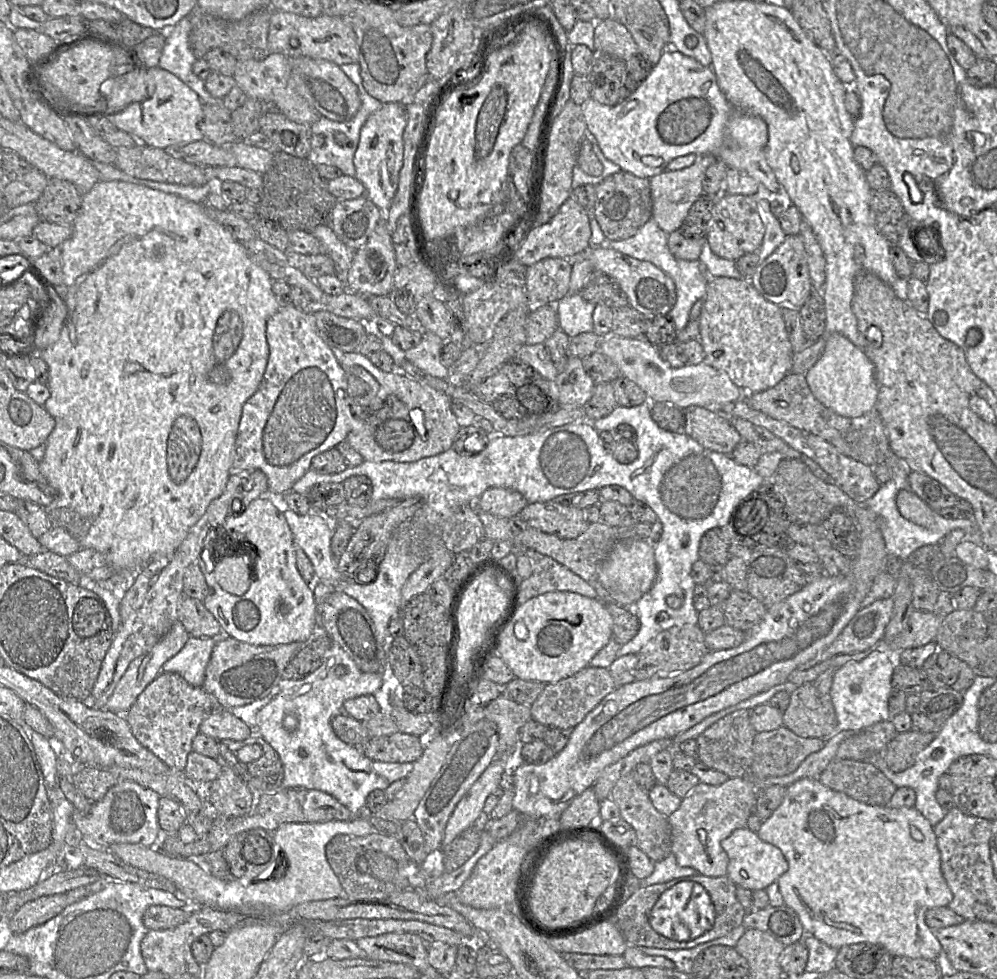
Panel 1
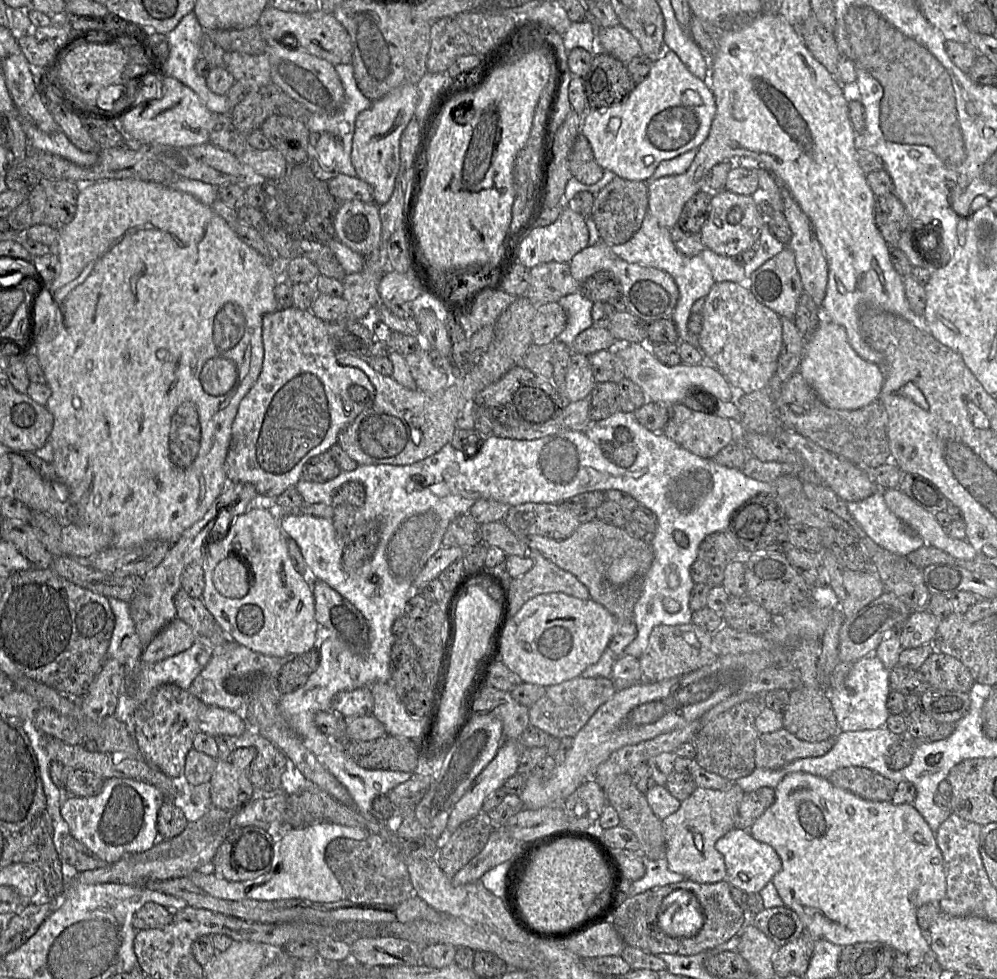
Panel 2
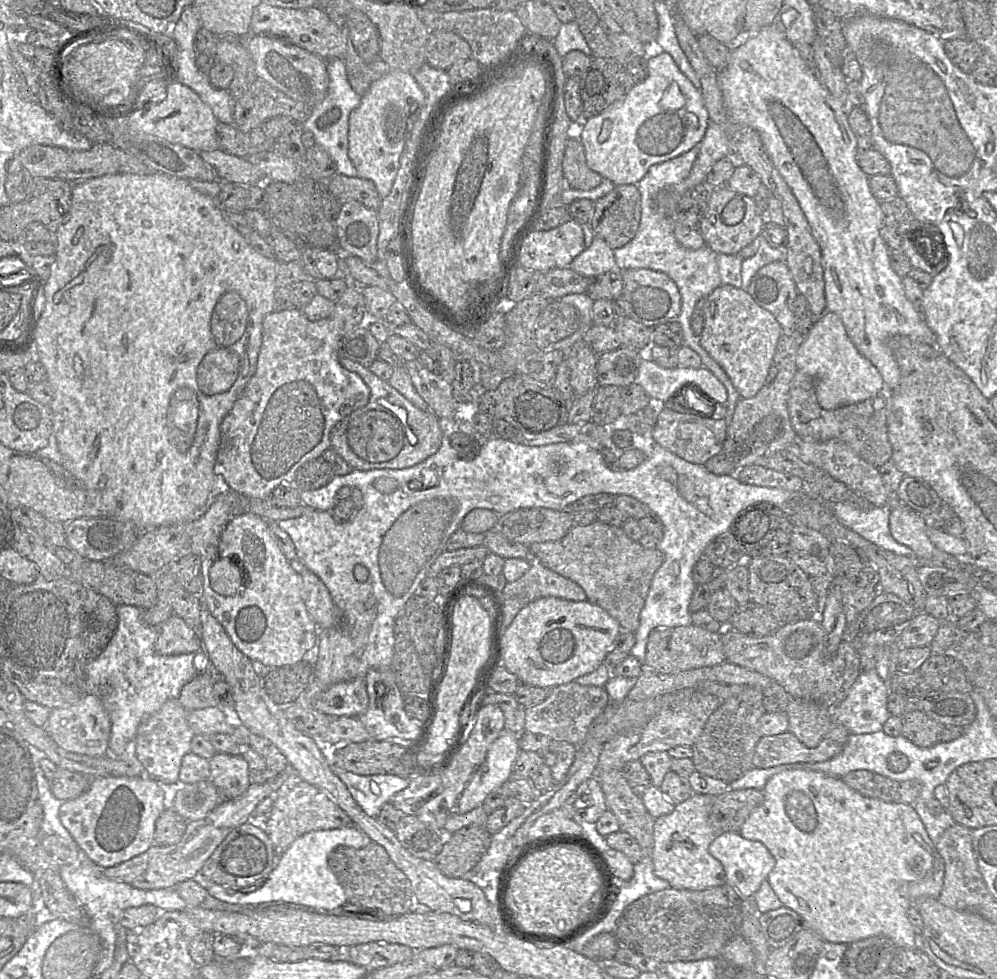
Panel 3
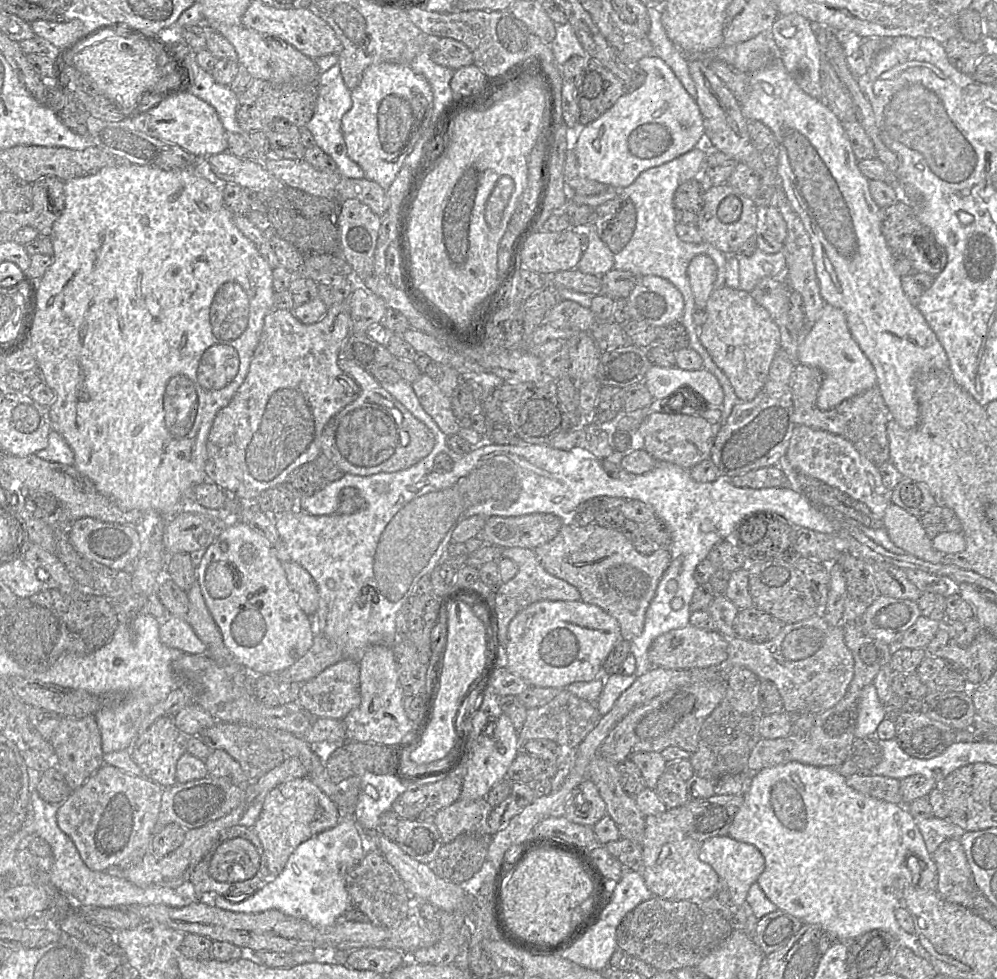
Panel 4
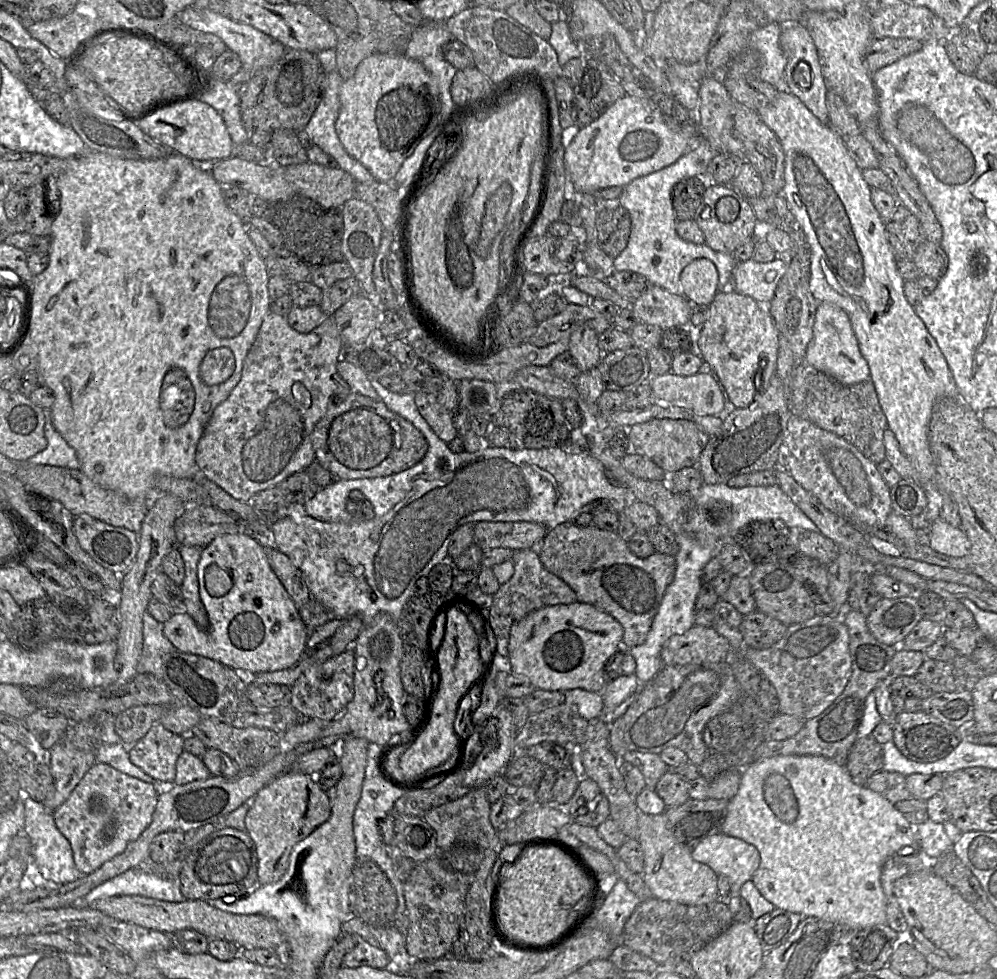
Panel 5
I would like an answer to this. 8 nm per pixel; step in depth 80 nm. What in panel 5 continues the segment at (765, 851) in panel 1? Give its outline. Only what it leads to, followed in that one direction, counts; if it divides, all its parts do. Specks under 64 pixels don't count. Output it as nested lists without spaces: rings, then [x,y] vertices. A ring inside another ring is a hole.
[[[722,833],[710,836],[696,845],[691,851],[692,858],[709,866],[717,875],[728,877],[730,883],[730,896],[727,900],[728,908],[735,916],[741,907],[740,890],[742,885],[752,879],[753,874],[760,865],[760,853],[752,844]]]

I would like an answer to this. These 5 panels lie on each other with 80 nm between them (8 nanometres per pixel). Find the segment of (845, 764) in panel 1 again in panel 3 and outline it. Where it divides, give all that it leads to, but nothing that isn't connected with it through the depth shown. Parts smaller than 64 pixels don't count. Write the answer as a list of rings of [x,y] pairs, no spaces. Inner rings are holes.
[[[856,770],[841,778],[851,789],[863,796],[884,802],[898,802],[899,783],[867,770]]]

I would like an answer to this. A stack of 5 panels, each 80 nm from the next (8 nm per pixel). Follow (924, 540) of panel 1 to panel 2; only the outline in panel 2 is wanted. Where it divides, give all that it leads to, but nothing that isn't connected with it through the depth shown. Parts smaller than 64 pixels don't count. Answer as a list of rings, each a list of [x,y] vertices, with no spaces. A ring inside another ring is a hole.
[[[882,489],[864,500],[846,503],[851,516],[867,536],[890,552],[907,556],[925,545],[920,535],[905,533],[901,519],[887,507]]]

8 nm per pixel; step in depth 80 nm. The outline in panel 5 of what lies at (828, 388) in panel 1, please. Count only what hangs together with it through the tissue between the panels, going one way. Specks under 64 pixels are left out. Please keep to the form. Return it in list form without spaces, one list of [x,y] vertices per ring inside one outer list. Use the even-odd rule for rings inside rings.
[[[819,302],[813,336],[804,360],[843,385],[853,385],[870,379],[868,363],[859,350],[848,314],[842,308],[829,302]]]

